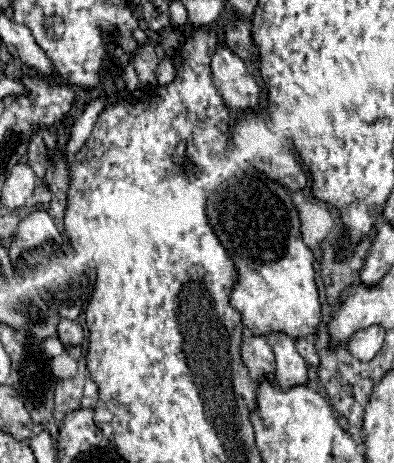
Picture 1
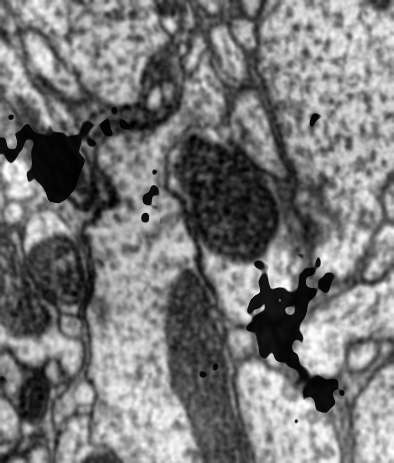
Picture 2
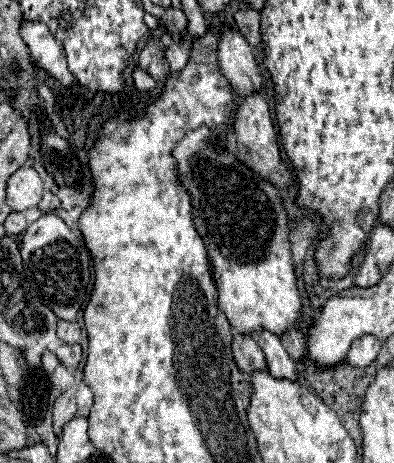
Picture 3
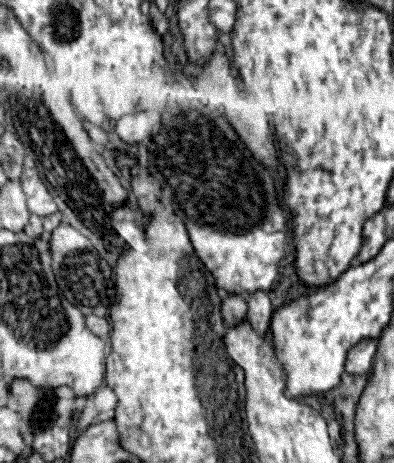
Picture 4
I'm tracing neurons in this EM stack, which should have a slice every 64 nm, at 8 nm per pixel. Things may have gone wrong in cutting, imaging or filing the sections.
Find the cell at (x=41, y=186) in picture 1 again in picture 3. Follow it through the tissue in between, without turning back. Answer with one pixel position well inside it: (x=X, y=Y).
(x=49, y=203)

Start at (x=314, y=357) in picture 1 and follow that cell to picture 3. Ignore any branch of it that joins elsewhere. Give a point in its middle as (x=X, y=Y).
(x=293, y=341)

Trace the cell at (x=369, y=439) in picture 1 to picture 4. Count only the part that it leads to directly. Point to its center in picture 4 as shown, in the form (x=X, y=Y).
(x=391, y=428)

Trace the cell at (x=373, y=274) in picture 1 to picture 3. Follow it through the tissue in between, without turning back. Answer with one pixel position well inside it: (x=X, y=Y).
(x=383, y=246)

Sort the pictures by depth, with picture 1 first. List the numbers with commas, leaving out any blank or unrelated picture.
1, 3, 2, 4

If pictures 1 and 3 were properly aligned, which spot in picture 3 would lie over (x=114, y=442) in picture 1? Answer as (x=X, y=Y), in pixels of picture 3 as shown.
(x=105, y=449)

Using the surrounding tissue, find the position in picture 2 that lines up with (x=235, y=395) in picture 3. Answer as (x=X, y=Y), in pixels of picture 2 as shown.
(x=228, y=390)

